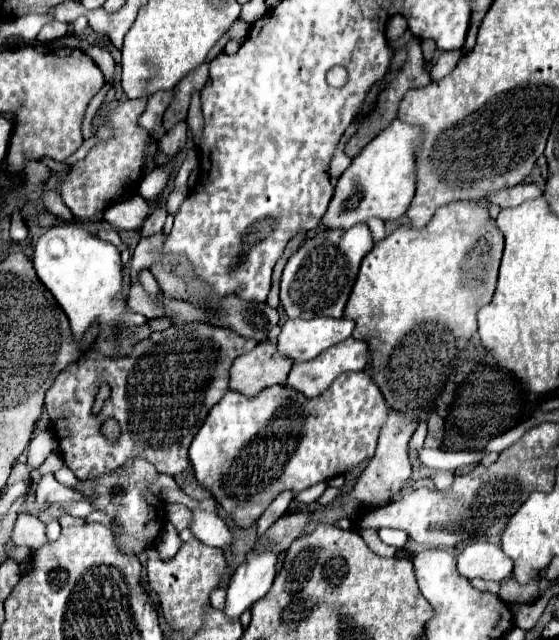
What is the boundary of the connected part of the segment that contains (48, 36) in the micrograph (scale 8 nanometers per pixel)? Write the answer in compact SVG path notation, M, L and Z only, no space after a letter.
M50 22L50 24L46 24L42 30L40 30L40 34L38 34L38 42L52 42L52 40L56 40L56 38L62 38L62 36L66 36L68 34L68 24L64 24L64 22Z

